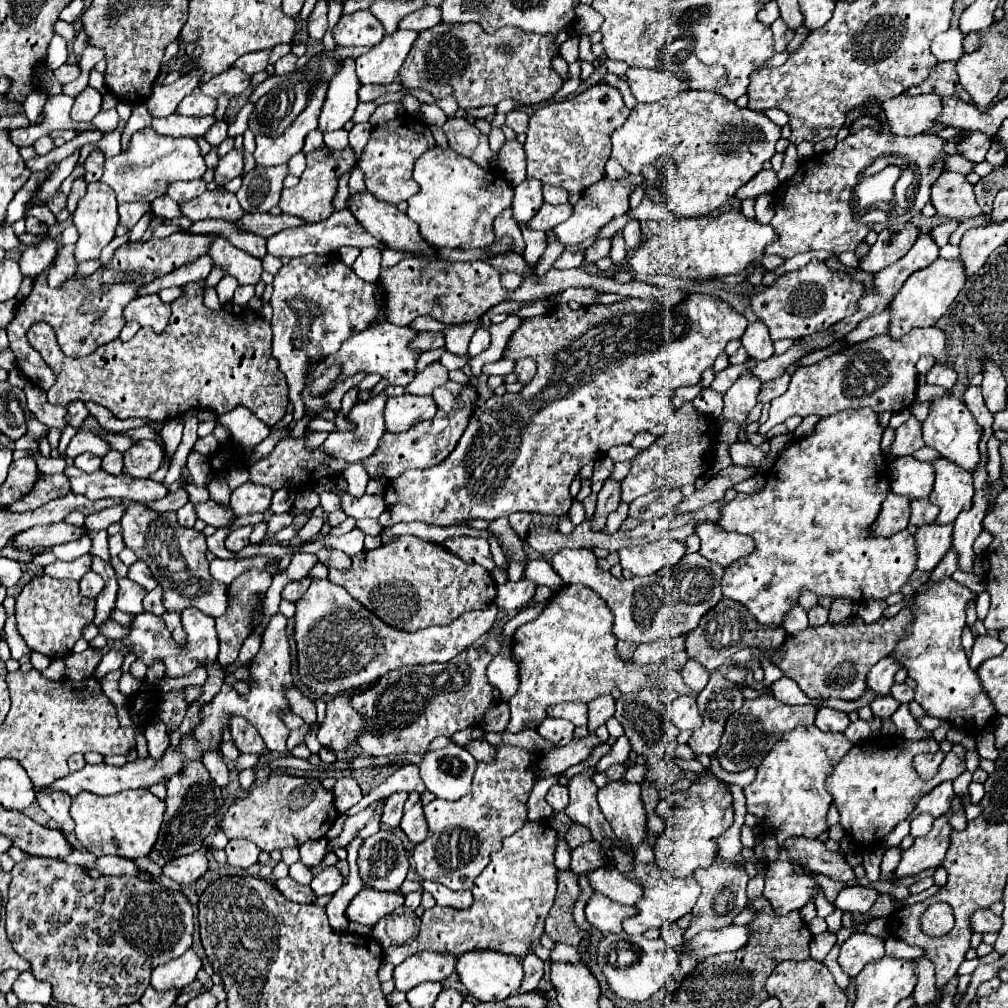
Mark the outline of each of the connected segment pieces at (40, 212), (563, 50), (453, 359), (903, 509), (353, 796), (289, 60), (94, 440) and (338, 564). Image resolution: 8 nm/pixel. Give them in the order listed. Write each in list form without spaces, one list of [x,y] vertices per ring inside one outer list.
[[[36,206],[36,208],[32,208],[32,210],[28,212],[28,216],[36,216],[36,218],[38,218],[40,222],[44,222],[48,228],[56,224],[54,214],[52,214],[52,212],[50,212],[46,206]]]
[[[576,34],[576,36],[570,36],[566,42],[562,42],[560,48],[558,48],[558,54],[560,54],[568,64],[572,64],[572,62],[578,60],[578,42],[580,42],[580,36]]]
[[[446,352],[442,358],[440,358],[440,362],[442,362],[442,366],[446,366],[448,370],[462,370],[462,368],[470,368],[470,354],[462,354],[462,356],[458,356],[458,354],[450,354],[450,352]]]
[[[890,494],[882,504],[876,522],[870,526],[870,534],[888,538],[900,530],[906,530],[908,522],[910,522],[910,500]]]
[[[338,778],[336,786],[334,786],[334,794],[336,794],[336,806],[340,812],[350,810],[354,804],[358,804],[362,800],[360,786],[354,778]]]
[[[290,52],[290,54],[286,54],[284,58],[280,58],[278,62],[276,62],[276,74],[278,76],[284,76],[284,74],[290,74],[290,72],[294,72],[296,70],[296,62],[298,62],[298,58]]]
[[[79,430],[68,445],[66,454],[71,458],[75,458],[84,452],[90,452],[103,457],[109,451],[111,451],[110,445],[99,436],[91,432]]]
[[[320,550],[318,558],[322,564],[328,564],[328,566],[338,568],[338,570],[344,570],[350,566],[350,556],[346,556],[340,550]]]

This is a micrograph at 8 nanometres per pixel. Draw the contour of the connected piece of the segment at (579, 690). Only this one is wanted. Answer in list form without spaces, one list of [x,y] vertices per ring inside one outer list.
[[[574,584],[574,586],[564,586],[558,594],[556,600],[552,600],[552,606],[548,606],[536,620],[520,626],[514,632],[514,646],[512,652],[520,662],[520,688],[518,692],[510,698],[510,722],[508,722],[508,732],[520,732],[524,730],[530,722],[536,724],[536,728],[548,718],[548,708],[562,704],[562,702],[592,702],[600,698],[602,694],[612,694],[614,688],[620,690],[620,694],[630,694],[638,692],[644,688],[656,688],[656,690],[674,690],[678,694],[690,694],[692,690],[682,682],[680,670],[674,668],[664,668],[664,662],[658,664],[636,664],[634,660],[622,660],[616,650],[616,638],[612,634],[612,610],[606,604],[606,600],[600,598],[594,590]]]

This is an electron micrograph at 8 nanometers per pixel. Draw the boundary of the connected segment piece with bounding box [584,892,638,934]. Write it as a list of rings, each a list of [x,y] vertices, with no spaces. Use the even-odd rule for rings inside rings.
[[[596,892],[594,898],[590,898],[590,902],[586,904],[586,920],[598,928],[604,934],[618,934],[622,932],[622,920],[636,916],[638,908],[636,906],[622,906],[614,900],[610,900],[608,896]]]

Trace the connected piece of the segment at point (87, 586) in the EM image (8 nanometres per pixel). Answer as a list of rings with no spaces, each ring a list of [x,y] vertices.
[[[90,572],[86,574],[86,578],[80,580],[80,594],[86,598],[96,598],[102,590],[104,590],[104,580],[96,572]]]

